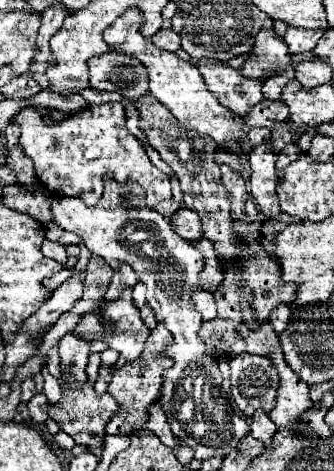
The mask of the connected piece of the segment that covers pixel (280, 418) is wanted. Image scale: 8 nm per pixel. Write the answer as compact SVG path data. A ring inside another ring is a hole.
M280 345L270 347L266 357L276 367L278 377L280 377L276 407L268 413L270 419L278 427L304 429L304 425L300 425L300 413L308 411L308 407L312 405L312 399L308 397L308 385L288 367L288 363L284 361Z

